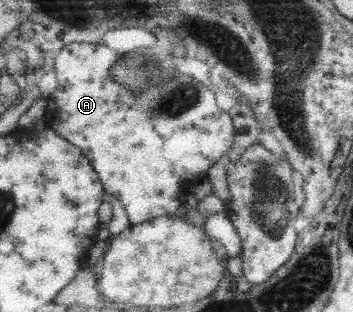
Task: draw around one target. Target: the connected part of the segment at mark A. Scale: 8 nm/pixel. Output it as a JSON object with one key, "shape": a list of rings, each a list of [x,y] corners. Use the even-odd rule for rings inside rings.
{"shape":[[[71,42],[57,53],[54,61],[58,86],[48,98],[44,121],[70,143],[80,147],[92,160],[107,193],[124,205],[131,224],[182,213],[183,183],[207,178],[207,171],[236,145],[235,125],[229,113],[217,105],[215,91],[193,76],[177,71],[173,79],[150,85],[142,93],[114,80],[113,69],[125,55],[105,44]]]}

